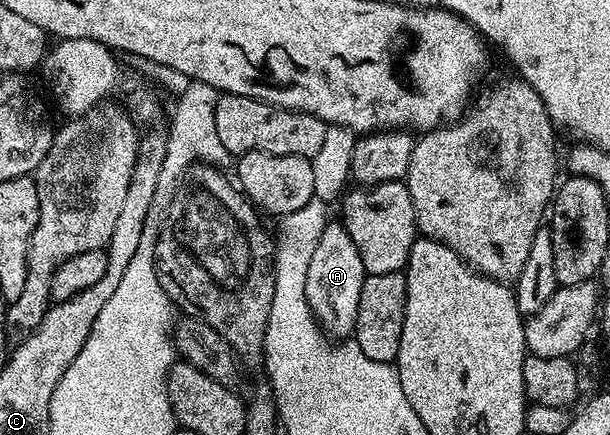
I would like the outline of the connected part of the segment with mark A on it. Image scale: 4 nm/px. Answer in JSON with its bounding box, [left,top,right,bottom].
[305,220,366,330]

